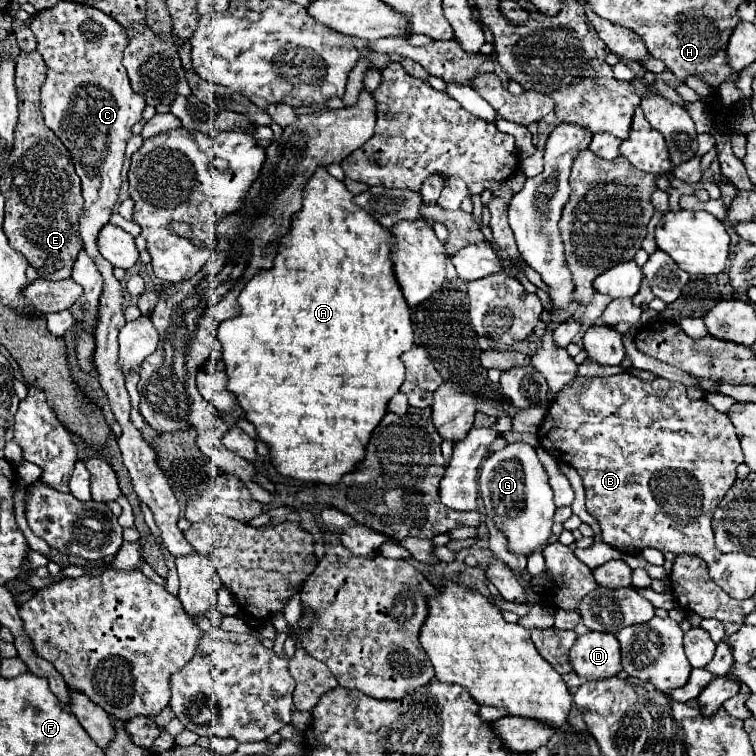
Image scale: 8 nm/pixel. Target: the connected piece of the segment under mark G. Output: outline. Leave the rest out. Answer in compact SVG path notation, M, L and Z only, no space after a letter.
M513 442L503 450L489 454L479 472L479 490L487 514L493 514L495 526L509 538L509 548L513 554L529 556L533 548L547 544L553 526L555 502L547 472L533 446Z

